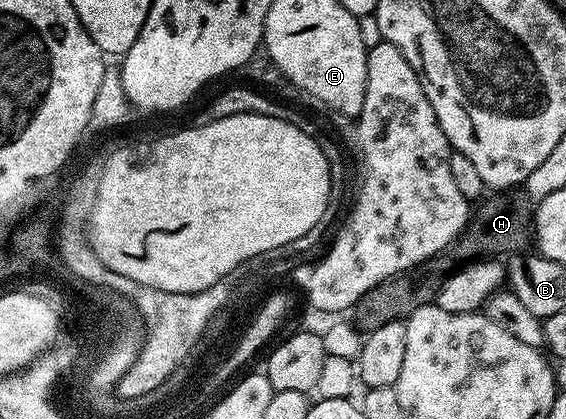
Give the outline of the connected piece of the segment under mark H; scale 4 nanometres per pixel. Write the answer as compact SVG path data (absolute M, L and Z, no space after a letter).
M501 189L488 199L482 198L476 204L475 210L470 214L469 224L467 224L461 235L453 244L434 255L427 263L421 263L417 267L411 268L409 271L402 271L399 275L393 275L389 279L384 279L379 285L375 285L371 289L367 289L367 293L363 293L363 297L359 297L359 301L351 308L351 323L358 332L368 333L379 329L379 325L387 325L408 319L411 313L415 313L415 309L420 307L428 307L434 302L439 293L439 289L443 285L443 281L447 276L452 275L459 267L464 267L466 263L472 263L479 259L492 259L494 257L505 257L510 253L521 253L526 250L525 247L530 246L531 236L534 234L533 216L535 207L530 202L524 190L521 189Z

